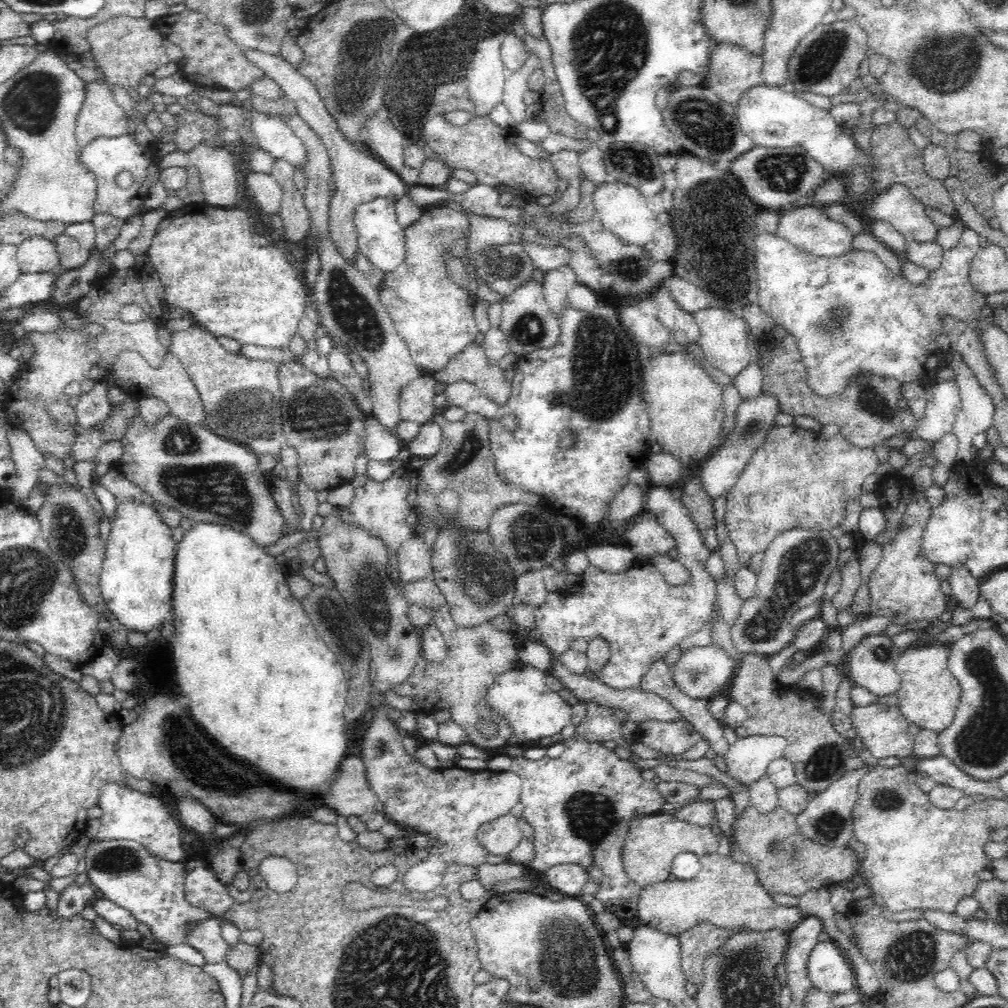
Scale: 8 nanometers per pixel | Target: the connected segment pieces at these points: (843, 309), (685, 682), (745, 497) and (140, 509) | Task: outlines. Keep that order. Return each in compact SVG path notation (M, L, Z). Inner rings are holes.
M966 228L962 242L944 252L942 266L932 272L926 282L912 284L892 272L874 252L850 250L836 258L822 258L816 254L800 252L788 240L776 234L758 234L756 238L756 268L760 280L760 308L766 316L782 326L798 344L808 366L808 386L818 396L840 396L852 378L860 374L876 374L876 378L896 378L900 386L918 382L926 388L926 416L918 422L918 436L928 444L940 444L946 436L954 434L956 418L962 410L962 396L956 380L938 380L944 352L938 344L940 336L948 336L944 320L960 320L966 328L974 330L976 320L988 306L988 296L978 292L970 280L970 264L980 250L980 234Z
M710 644L710 646L694 646L694 648L686 650L682 654L680 662L674 668L670 668L670 672L672 672L672 680L676 682L676 688L680 688L680 692L684 692L686 696L690 696L694 700L710 700L710 696L716 696L724 688L732 686L734 678L738 676L740 664L742 664L740 660L730 658L724 650Z
M776 426L770 428L766 434L764 444L760 444L748 466L740 474L736 486L726 496L728 498L728 512L724 518L724 526L728 528L728 536L738 550L738 566L748 568L754 554L766 552L766 548L790 528L808 528L808 530L828 530L834 532L842 526L844 518L848 516L846 504L850 500L858 500L862 496L862 484L870 474L876 474L880 468L876 460L874 448L854 448L844 436L834 434L832 438L822 436L820 432L812 432L798 426Z
M118 502L110 530L112 536L106 544L100 576L104 608L130 632L148 634L160 630L168 618L174 618L172 576L178 542L170 538L170 526L160 520L156 510L142 502Z

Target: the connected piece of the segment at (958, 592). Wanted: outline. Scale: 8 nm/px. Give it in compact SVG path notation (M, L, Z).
M966 566L952 568L950 584L952 584L952 594L950 594L952 606L972 610L978 604L978 598L982 596L980 594L982 580L974 580L974 576L968 572Z

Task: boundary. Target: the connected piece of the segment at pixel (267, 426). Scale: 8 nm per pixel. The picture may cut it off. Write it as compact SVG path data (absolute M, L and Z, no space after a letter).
M192 326L186 332L176 332L168 350L172 356L178 356L186 368L188 380L194 382L200 392L206 410L204 426L228 442L248 446L256 456L278 456L276 462L280 464L280 456L288 448L282 424L282 386L278 380L280 364L256 362L242 354L230 354L220 348L216 340L218 338L212 334Z

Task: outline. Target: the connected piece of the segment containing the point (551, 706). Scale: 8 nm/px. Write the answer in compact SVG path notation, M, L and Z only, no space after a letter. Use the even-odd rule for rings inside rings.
M516 666L496 678L496 684L488 690L488 710L494 718L504 718L512 734L518 740L540 740L544 736L560 734L568 724L572 724L572 706L558 696L558 692L546 686L546 674L532 666Z

